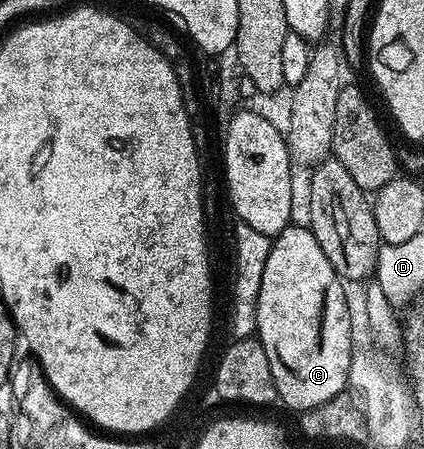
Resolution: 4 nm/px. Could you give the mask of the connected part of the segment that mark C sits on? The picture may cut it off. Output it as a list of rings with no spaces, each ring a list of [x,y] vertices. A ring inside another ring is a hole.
[[[289,223],[272,238],[270,255],[266,255],[266,267],[262,270],[262,287],[256,304],[255,336],[270,359],[270,375],[274,375],[277,398],[296,411],[317,409],[348,389],[351,359],[351,325],[347,313],[349,298],[344,297],[345,282],[326,259],[318,239],[314,239],[307,224]]]

